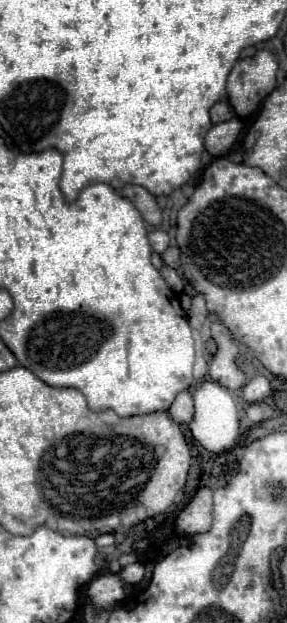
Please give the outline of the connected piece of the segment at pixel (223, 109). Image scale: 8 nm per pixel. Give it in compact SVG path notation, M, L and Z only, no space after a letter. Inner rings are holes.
M217 102L213 108L211 108L211 122L213 124L219 124L219 122L225 122L225 120L231 120L235 116L235 110L229 102Z

